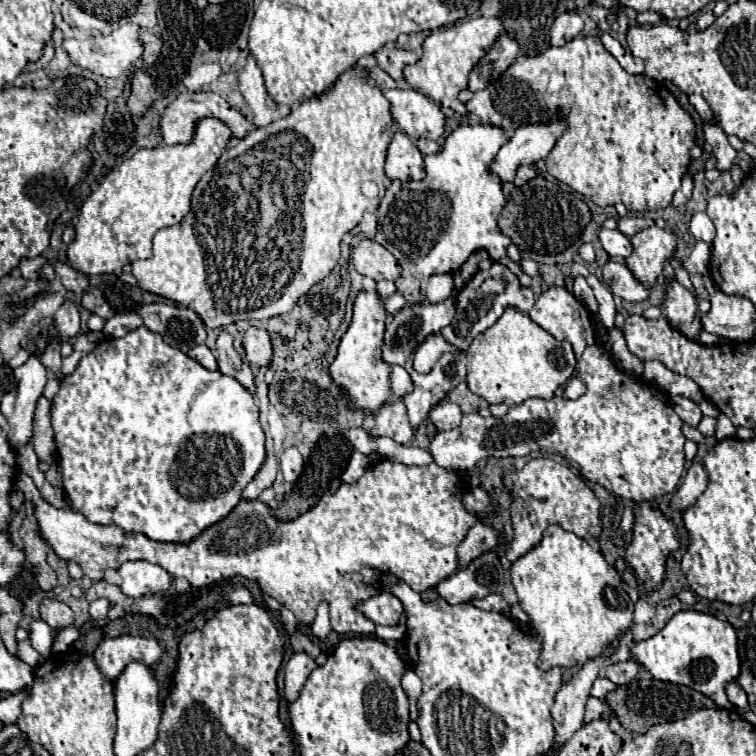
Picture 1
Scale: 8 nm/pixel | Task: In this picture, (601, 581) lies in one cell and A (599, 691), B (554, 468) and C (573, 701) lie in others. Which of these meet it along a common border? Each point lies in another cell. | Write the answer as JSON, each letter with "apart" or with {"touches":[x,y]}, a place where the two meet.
{"A":"apart","B":{"touches":[542,534]},"C":{"touches":[589,658]}}

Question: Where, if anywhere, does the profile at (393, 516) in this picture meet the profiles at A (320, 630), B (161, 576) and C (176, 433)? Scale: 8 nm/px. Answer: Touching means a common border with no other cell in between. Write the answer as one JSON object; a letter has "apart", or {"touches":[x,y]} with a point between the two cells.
{"A":{"touches":[327,613]},"B":{"touches":[152,563]},"C":{"touches":[146,535]}}

